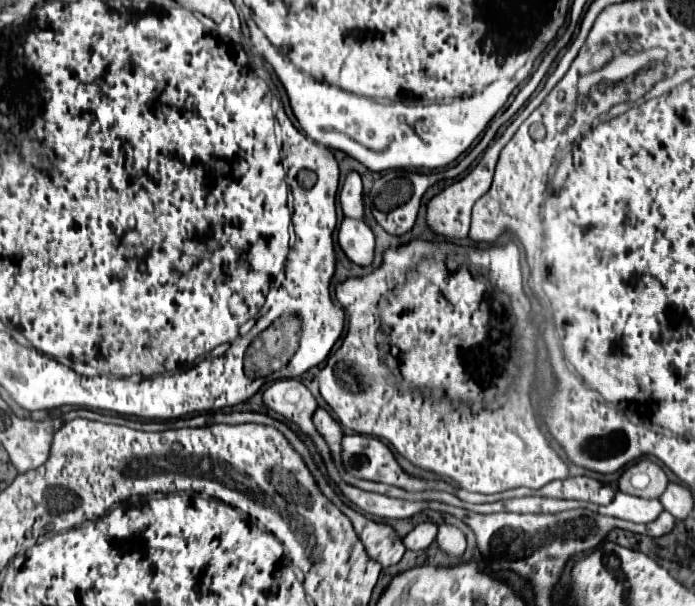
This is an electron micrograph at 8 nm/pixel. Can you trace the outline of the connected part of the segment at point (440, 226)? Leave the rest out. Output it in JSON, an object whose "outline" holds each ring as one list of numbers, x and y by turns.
{"outline":[[523,114,519,117,518,115,515,116,503,135,491,143,487,150,485,150,485,154,481,156,481,160,477,162,477,166,475,166,465,178,461,178,457,184,447,186,443,192,439,192,437,196,431,198,431,202,427,204,427,224,429,224,437,234,443,234,445,238,465,238,465,236,469,234,471,208,473,208,473,204,489,190,491,180,493,180,493,168,495,168,495,164,497,164,497,156,500,155,501,148,504,148,509,140,511,140,519,126,527,118,528,117,523,117]]}

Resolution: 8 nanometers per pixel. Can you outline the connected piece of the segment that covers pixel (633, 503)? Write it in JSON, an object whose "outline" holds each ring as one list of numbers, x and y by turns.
{"outline":[[617,492,611,504,597,506,595,512,629,520,629,522,637,522,637,524,647,524,663,512,663,506,659,500,645,500,645,498,629,496,625,492]]}

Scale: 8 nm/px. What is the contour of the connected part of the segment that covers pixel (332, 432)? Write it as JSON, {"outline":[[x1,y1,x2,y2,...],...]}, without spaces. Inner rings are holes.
{"outline":[[317,408,315,414,313,414,313,424,317,428,317,432,323,436,323,440,327,442,329,450,331,450,331,458,333,462,337,462,339,458,339,444,341,444,341,436,343,436,343,430,341,426,329,416,327,410,323,408]]}

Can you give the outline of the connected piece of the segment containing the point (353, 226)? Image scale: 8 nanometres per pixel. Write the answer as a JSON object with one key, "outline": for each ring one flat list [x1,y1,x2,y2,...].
{"outline":[[343,218,339,226,339,246,347,258,359,266,369,266,373,262,375,236,363,220]]}

